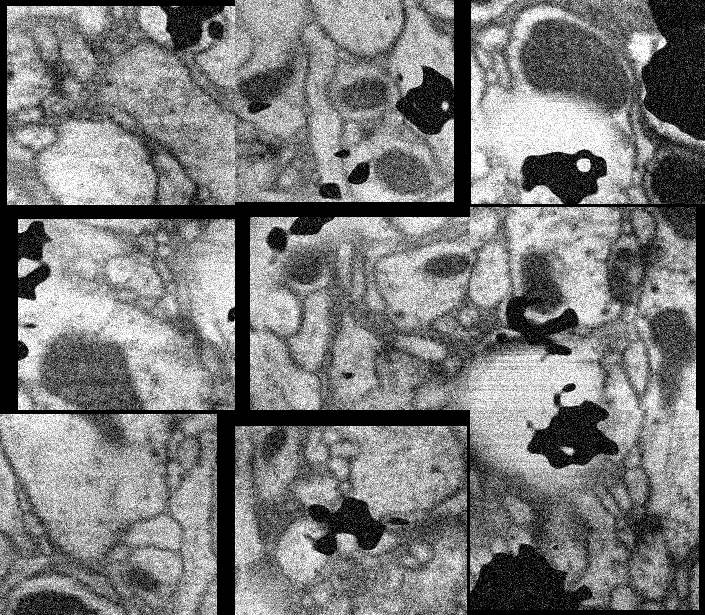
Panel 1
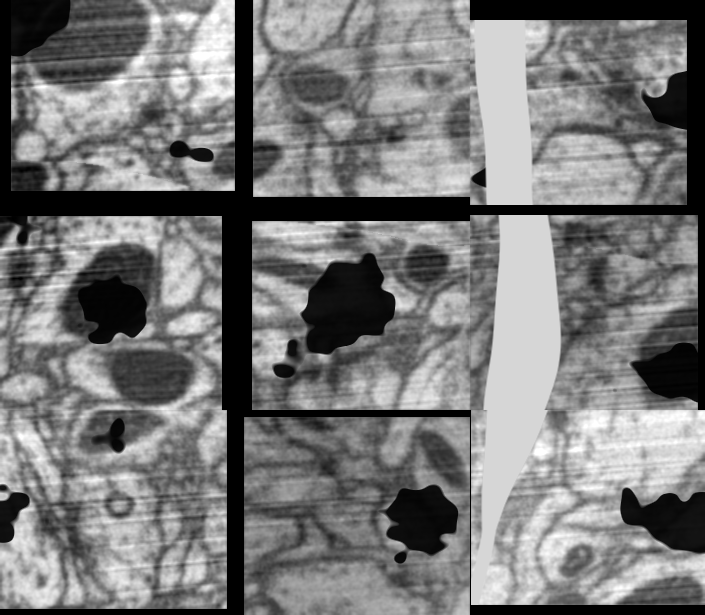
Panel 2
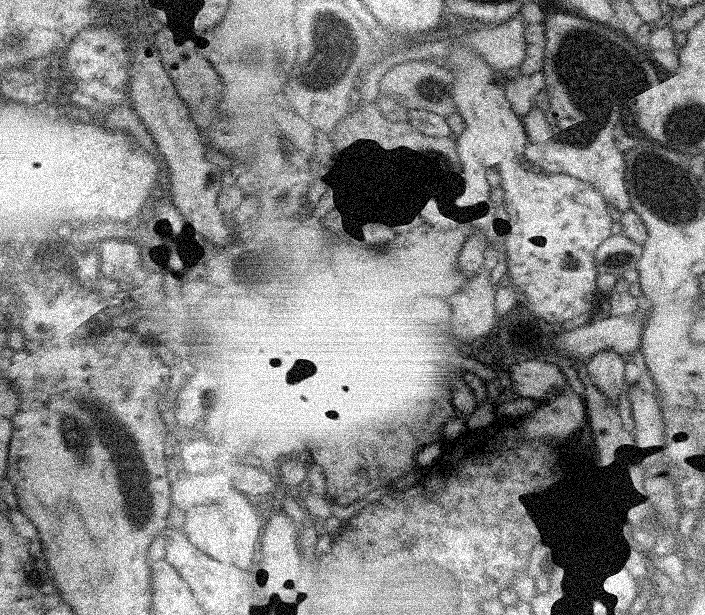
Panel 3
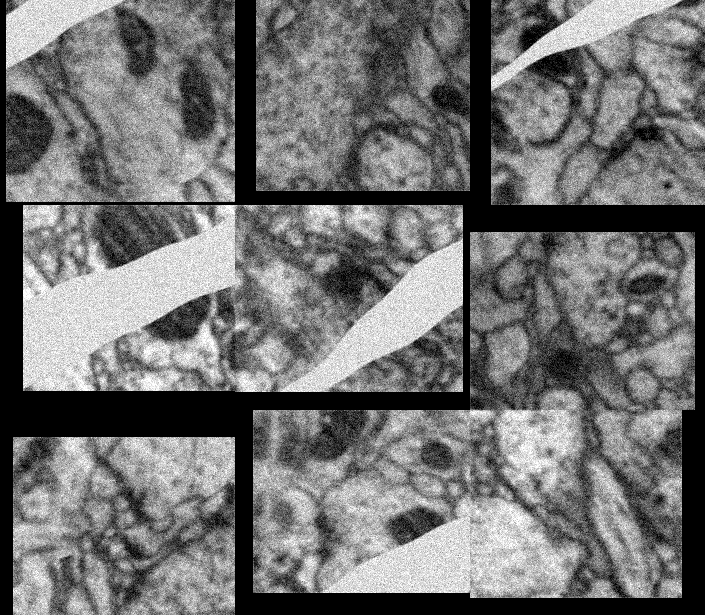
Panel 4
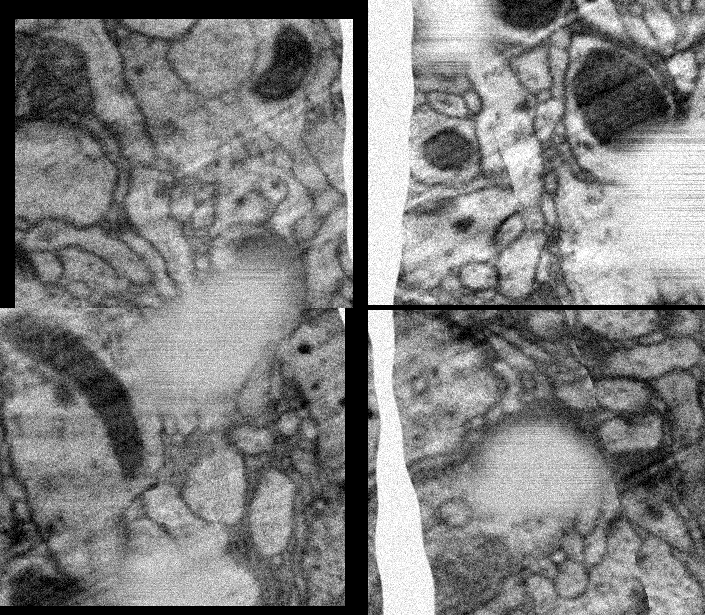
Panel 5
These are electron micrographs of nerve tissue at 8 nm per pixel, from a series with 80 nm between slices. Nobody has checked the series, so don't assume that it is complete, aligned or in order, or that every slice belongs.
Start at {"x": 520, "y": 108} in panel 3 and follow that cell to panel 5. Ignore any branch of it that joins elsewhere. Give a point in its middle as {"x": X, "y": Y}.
{"x": 547, "y": 117}

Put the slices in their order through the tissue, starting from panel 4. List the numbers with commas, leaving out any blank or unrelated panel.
4, 3, 5, 1, 2

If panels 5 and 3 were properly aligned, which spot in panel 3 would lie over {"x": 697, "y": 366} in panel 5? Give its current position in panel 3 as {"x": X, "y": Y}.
{"x": 625, "y": 353}

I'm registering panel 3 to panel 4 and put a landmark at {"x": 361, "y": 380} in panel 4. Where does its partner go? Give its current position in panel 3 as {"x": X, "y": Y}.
{"x": 89, "y": 400}

